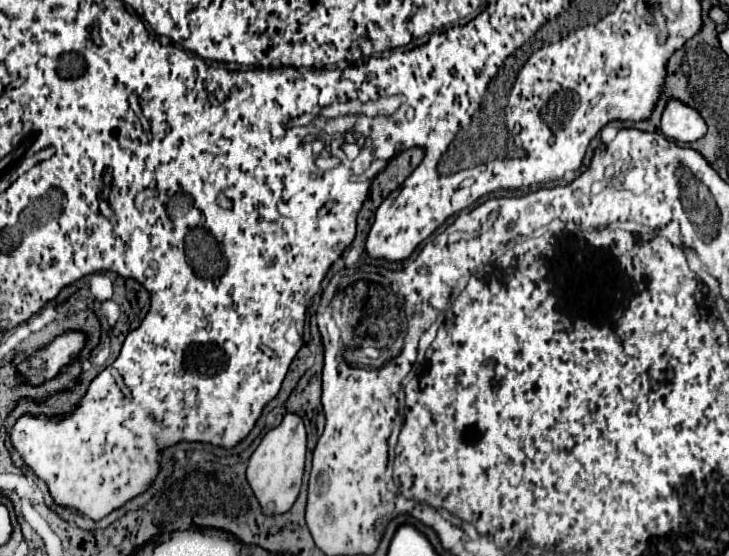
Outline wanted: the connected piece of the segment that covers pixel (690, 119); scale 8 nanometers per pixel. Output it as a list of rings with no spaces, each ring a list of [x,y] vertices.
[[[678,98],[666,102],[660,128],[668,140],[678,142],[694,142],[706,134],[706,122],[700,112]]]

